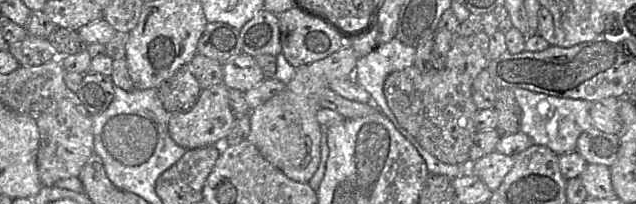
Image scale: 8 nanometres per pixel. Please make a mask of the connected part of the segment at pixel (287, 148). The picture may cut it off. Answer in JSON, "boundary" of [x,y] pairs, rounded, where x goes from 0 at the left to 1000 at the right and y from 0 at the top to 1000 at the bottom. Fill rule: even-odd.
{"boundary":[[[541,221],[535,245],[506,294],[469,328],[464,343],[462,377],[442,456],[393,544],[393,652],[388,681],[404,721],[421,794],[458,882],[486,897],[497,843],[503,794],[503,701],[506,676],[506,618],[497,574],[503,534],[505,451],[517,431],[519,402],[525,387],[553,382],[560,304],[561,275],[553,230]]]}

